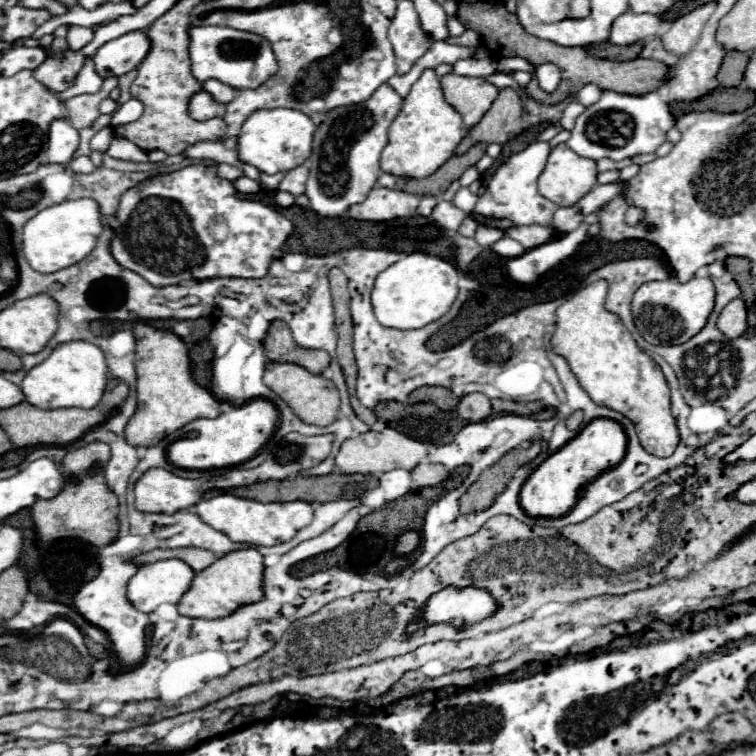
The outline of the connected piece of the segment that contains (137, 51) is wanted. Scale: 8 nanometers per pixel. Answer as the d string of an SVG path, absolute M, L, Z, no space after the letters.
M132 31L118 39L112 39L104 43L94 55L96 73L102 79L126 75L146 57L148 49L150 43L144 31Z

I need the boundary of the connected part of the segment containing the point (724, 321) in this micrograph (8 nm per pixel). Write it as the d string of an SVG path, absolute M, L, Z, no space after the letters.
M734 299L730 301L720 317L718 317L718 329L728 337L728 339L734 339L734 337L740 337L744 335L748 323L746 323L746 307L744 307L744 299Z

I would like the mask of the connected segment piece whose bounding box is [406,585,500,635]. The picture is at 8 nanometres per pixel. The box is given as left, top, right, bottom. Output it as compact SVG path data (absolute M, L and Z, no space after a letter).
M448 585L444 587L442 591L430 595L426 599L426 603L422 605L422 609L416 611L414 619L408 621L406 625L406 633L412 635L416 633L418 629L422 627L430 627L430 625L452 625L456 629L464 629L464 627L470 627L478 621L484 621L486 617L492 617L496 611L500 609L500 603L498 599L488 591L488 589L482 589L482 587L474 587L474 585L466 585L466 587L456 587L456 585Z

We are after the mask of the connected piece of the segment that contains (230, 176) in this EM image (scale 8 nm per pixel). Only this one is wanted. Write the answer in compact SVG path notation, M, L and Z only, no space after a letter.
M218 163L216 165L216 169L218 169L218 175L222 177L222 179L228 179L228 181L236 181L238 177L242 177L242 171L240 169L236 169L236 167L232 167L232 165L226 165L226 163Z

